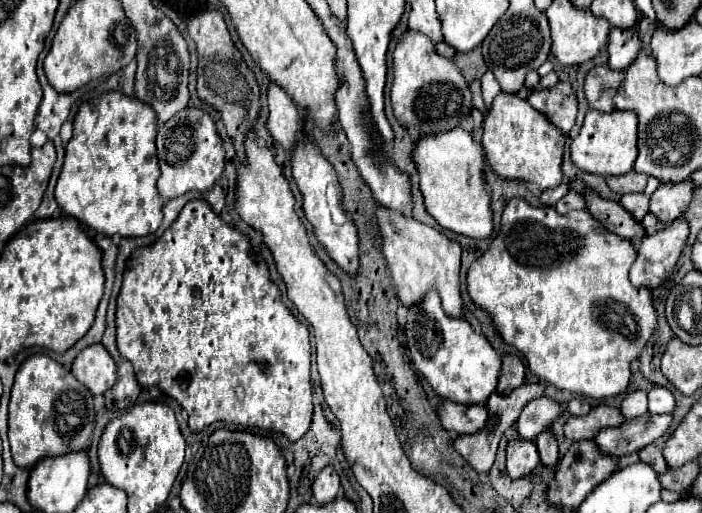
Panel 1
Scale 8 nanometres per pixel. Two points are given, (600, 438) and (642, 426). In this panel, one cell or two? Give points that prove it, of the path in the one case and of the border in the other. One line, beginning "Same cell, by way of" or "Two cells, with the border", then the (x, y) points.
Same cell, by way of (621, 436)

